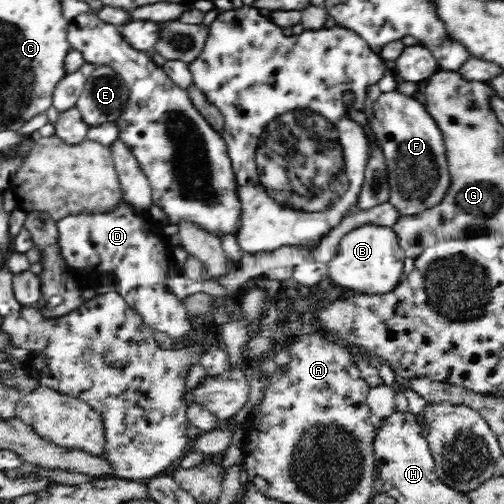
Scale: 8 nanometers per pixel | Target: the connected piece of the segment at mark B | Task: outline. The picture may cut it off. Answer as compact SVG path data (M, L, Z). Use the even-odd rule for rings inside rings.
M364 225L342 237L338 254L327 265L334 285L354 290L360 295L386 295L405 278L406 257L392 227Z

